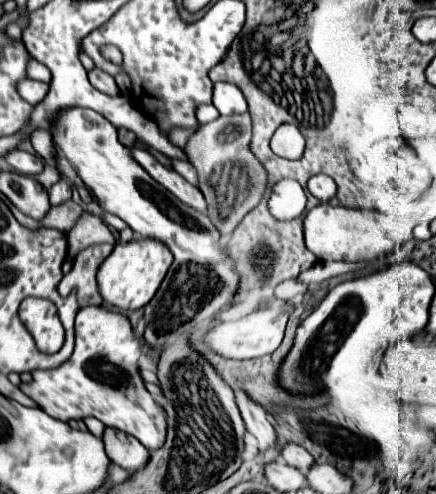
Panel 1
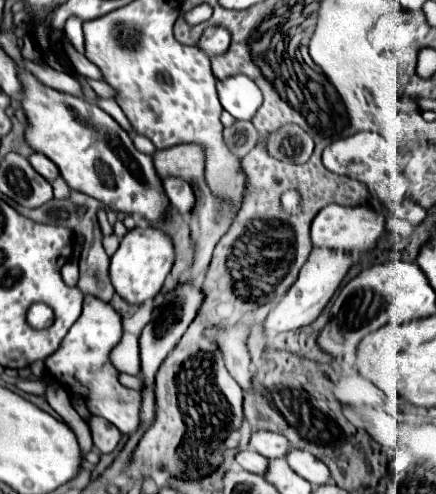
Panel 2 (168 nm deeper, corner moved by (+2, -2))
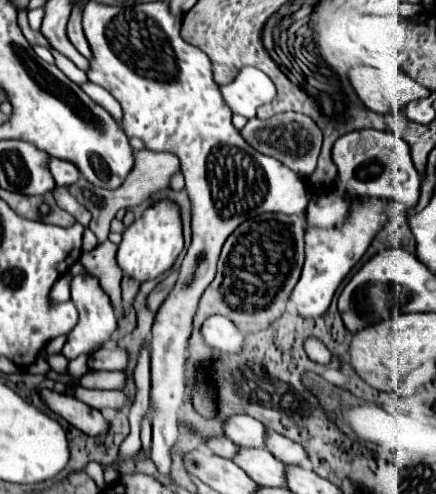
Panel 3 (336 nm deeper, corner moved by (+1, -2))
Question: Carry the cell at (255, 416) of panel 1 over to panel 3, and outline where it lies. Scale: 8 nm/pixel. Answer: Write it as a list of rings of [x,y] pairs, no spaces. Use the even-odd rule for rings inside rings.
[[[223,316],[207,318],[203,324],[203,334],[205,342],[219,352],[241,354],[241,350],[245,350],[245,332],[237,330],[237,326],[229,322],[229,318]]]

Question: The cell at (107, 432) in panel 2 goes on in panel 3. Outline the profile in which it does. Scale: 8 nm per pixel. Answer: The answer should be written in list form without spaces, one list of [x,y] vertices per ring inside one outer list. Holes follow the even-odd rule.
[[[41,390],[41,398],[53,412],[63,416],[71,426],[79,428],[81,432],[85,432],[89,436],[107,434],[109,422],[103,418],[103,414],[99,410],[79,402],[77,398],[71,398],[67,394],[57,394],[53,390]]]

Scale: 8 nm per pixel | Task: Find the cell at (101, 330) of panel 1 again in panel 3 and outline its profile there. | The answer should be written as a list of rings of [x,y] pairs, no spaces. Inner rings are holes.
[[[75,276],[73,282],[71,282],[71,300],[75,302],[77,310],[79,310],[79,322],[77,326],[69,332],[67,336],[67,342],[61,350],[61,354],[67,358],[67,360],[73,360],[81,354],[93,354],[97,352],[99,348],[103,348],[109,340],[111,340],[111,334],[117,330],[117,318],[113,314],[113,306],[111,306],[111,300],[109,296],[101,290],[99,282],[95,276]]]

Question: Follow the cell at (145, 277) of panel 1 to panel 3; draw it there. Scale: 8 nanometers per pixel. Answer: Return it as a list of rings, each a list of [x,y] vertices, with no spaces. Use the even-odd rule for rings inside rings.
[[[157,202],[151,208],[147,208],[143,216],[123,232],[123,240],[117,250],[117,264],[129,278],[143,284],[147,280],[155,280],[161,274],[165,274],[173,266],[181,250],[183,250],[183,230],[179,208],[171,202]]]

